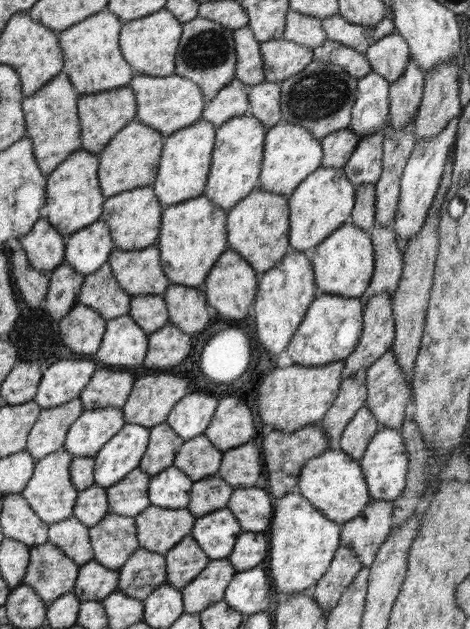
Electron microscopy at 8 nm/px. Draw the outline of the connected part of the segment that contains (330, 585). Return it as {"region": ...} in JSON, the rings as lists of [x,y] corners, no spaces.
{"region":[[[339,546],[330,567],[316,583],[312,598],[317,605],[327,613],[333,609],[361,568],[361,562],[351,548]]]}

